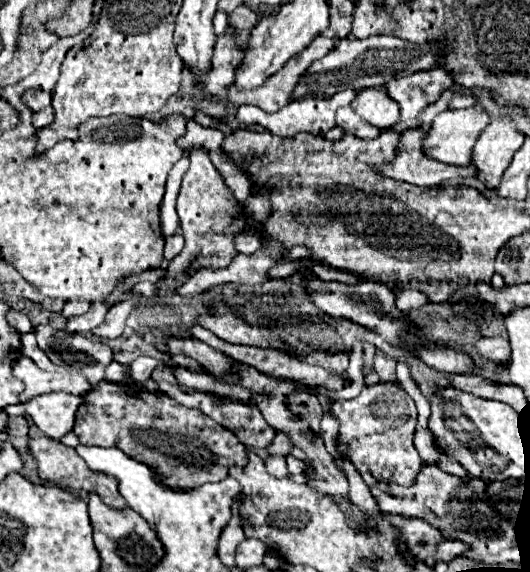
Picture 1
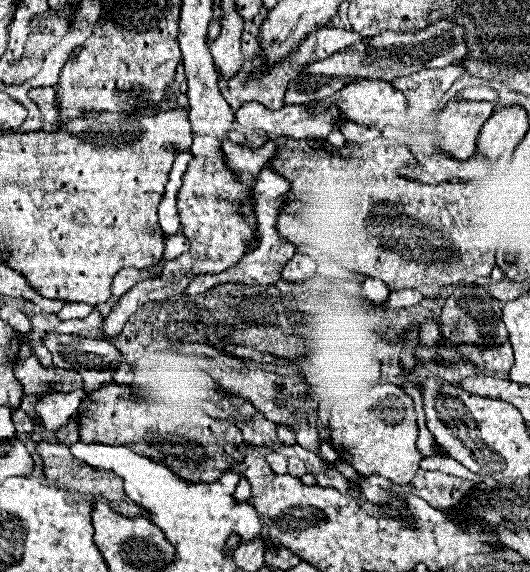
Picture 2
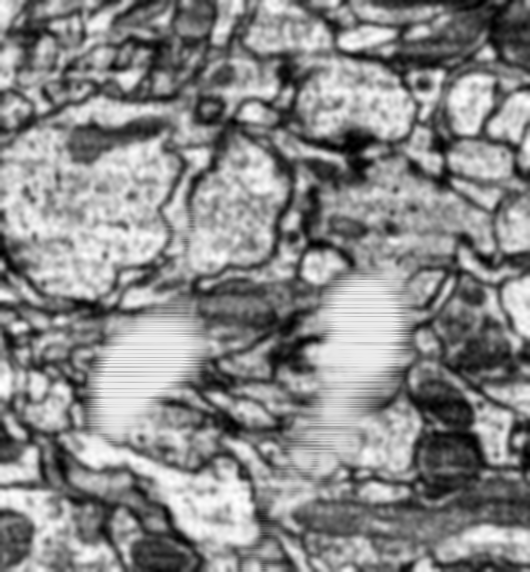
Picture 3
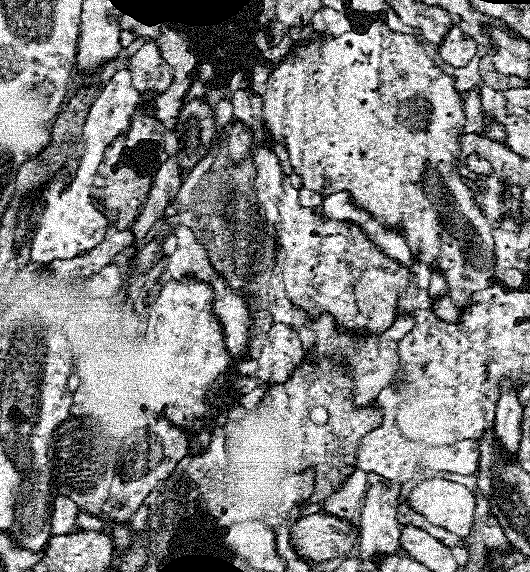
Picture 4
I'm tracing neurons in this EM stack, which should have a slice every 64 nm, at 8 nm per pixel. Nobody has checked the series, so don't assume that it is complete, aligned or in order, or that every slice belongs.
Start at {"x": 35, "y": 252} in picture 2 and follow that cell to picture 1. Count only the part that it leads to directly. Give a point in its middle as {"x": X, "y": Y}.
{"x": 72, "y": 220}

